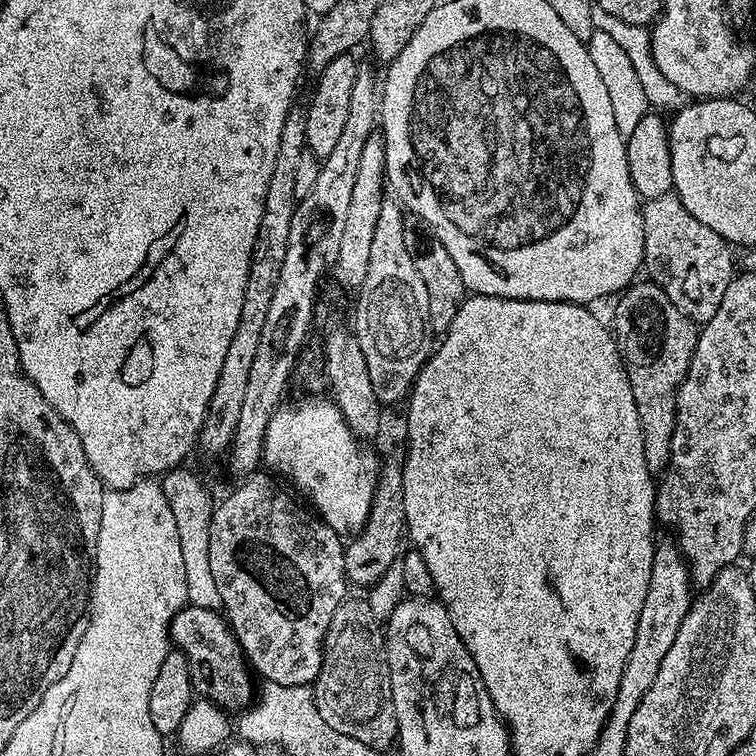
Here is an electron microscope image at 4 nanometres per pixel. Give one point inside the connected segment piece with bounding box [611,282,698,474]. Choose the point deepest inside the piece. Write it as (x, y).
(656, 341)

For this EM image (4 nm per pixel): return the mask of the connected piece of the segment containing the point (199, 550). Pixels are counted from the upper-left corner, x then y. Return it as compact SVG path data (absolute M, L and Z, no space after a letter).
M188 466L171 468L158 480L162 494L174 513L174 522L178 526L178 538L182 542L182 563L186 569L186 594L188 604L202 606L206 610L220 612L222 598L218 595L218 585L210 571L210 522L214 499L204 489L204 484L188 469Z

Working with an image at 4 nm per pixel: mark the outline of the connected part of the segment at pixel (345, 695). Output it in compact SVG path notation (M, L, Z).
M346 598L334 610L334 618L330 618L328 633L324 639L322 666L318 670L316 683L311 685L314 702L318 706L318 714L338 734L346 734L350 738L358 738L371 748L387 750L398 740L398 718L394 714L394 698L390 690L390 670L384 649L384 628L381 621L376 619L376 612L370 610L367 599L352 600Z

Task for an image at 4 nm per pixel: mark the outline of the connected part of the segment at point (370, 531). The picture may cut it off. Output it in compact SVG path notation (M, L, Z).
M385 455L380 462L378 482L374 486L374 502L372 503L366 526L355 538L347 541L344 549L344 575L348 577L349 585L356 587L357 584L361 590L367 590L376 584L378 578L382 574L386 574L386 570L390 570L390 566L394 561L401 559L402 547L400 548L400 543L405 543L405 540L406 498L404 497L404 462L399 455L388 457Z

